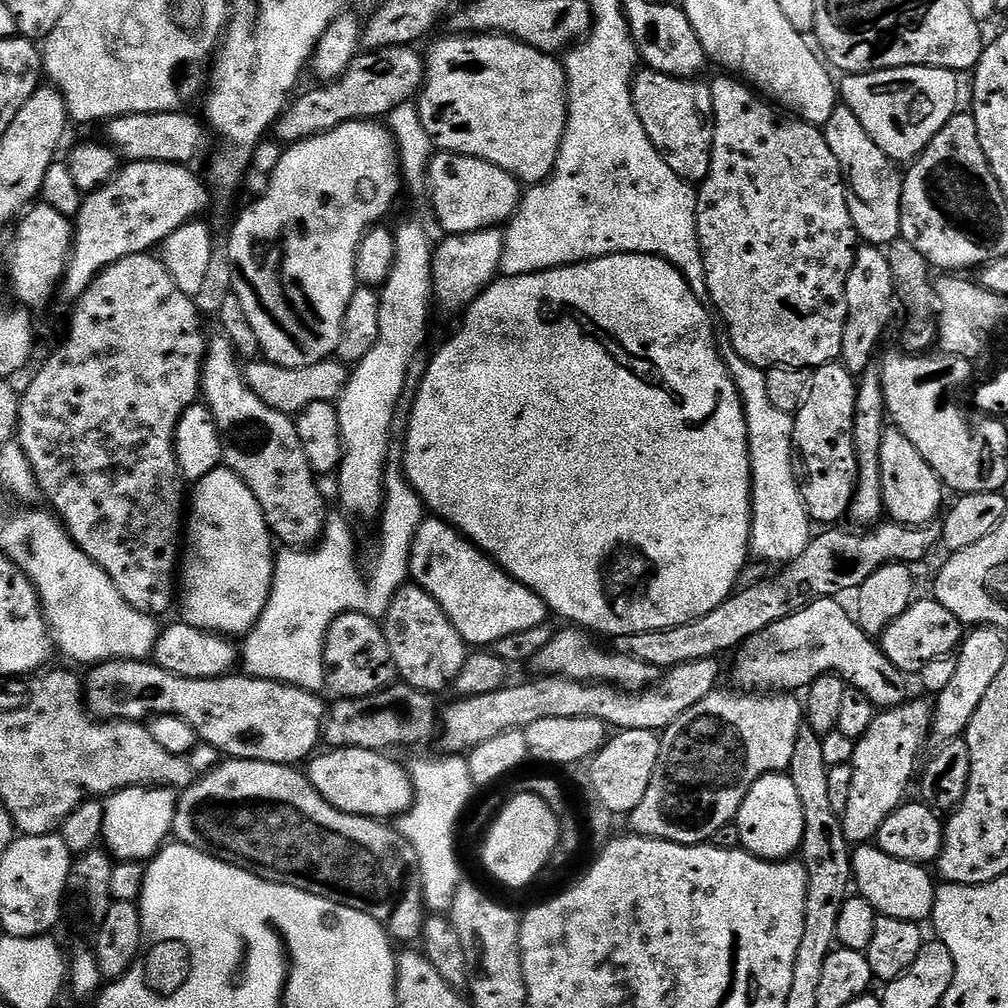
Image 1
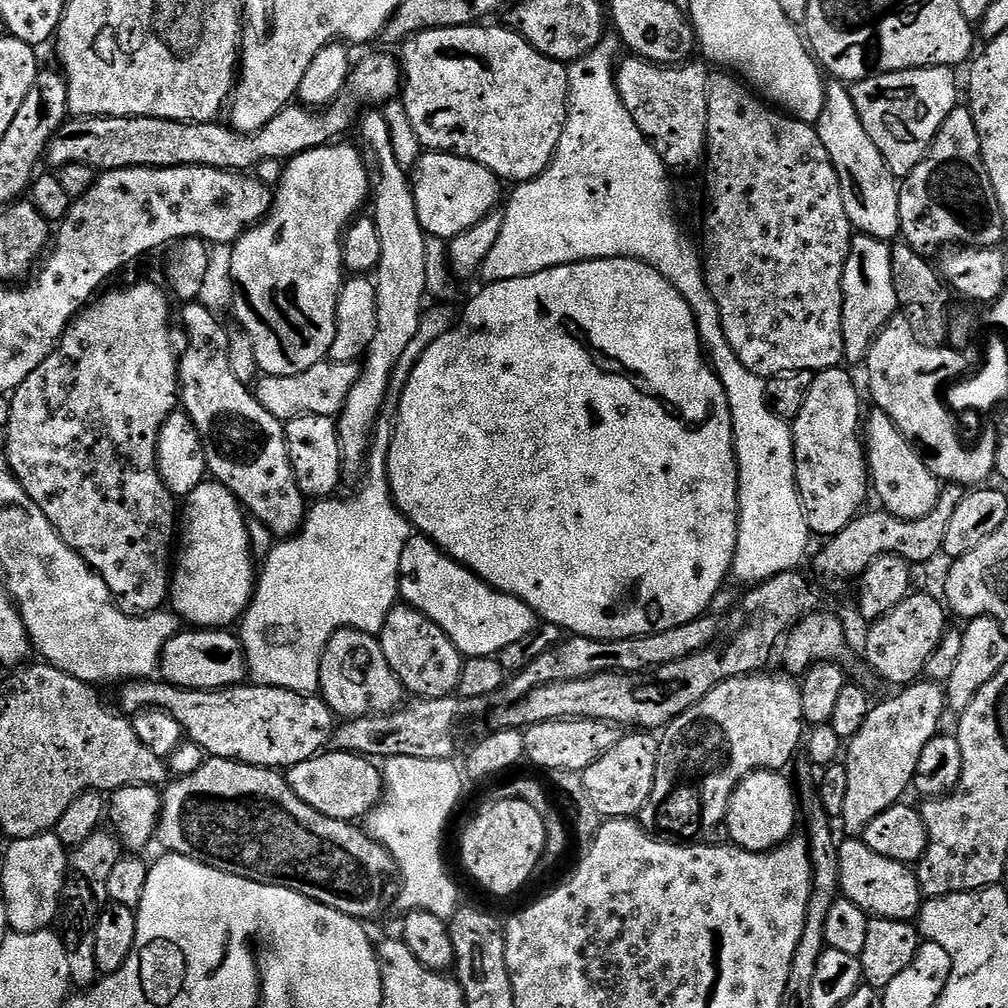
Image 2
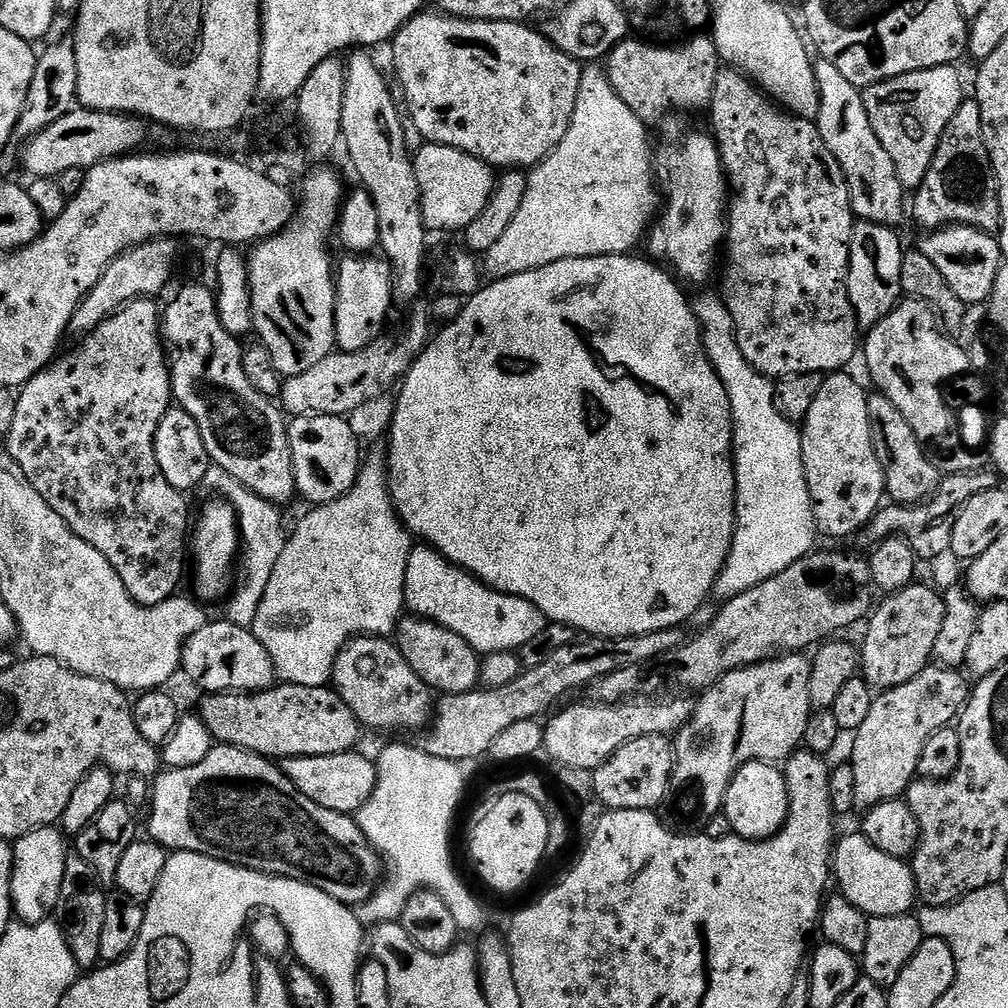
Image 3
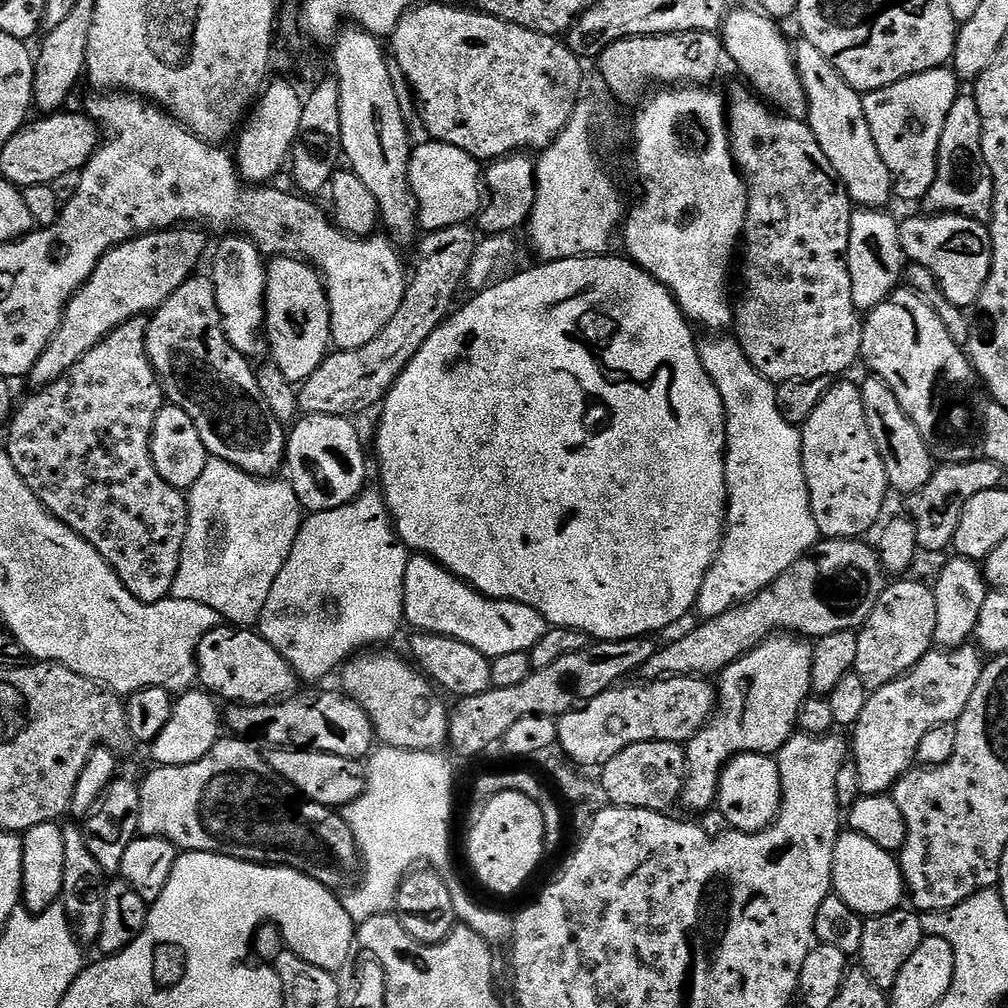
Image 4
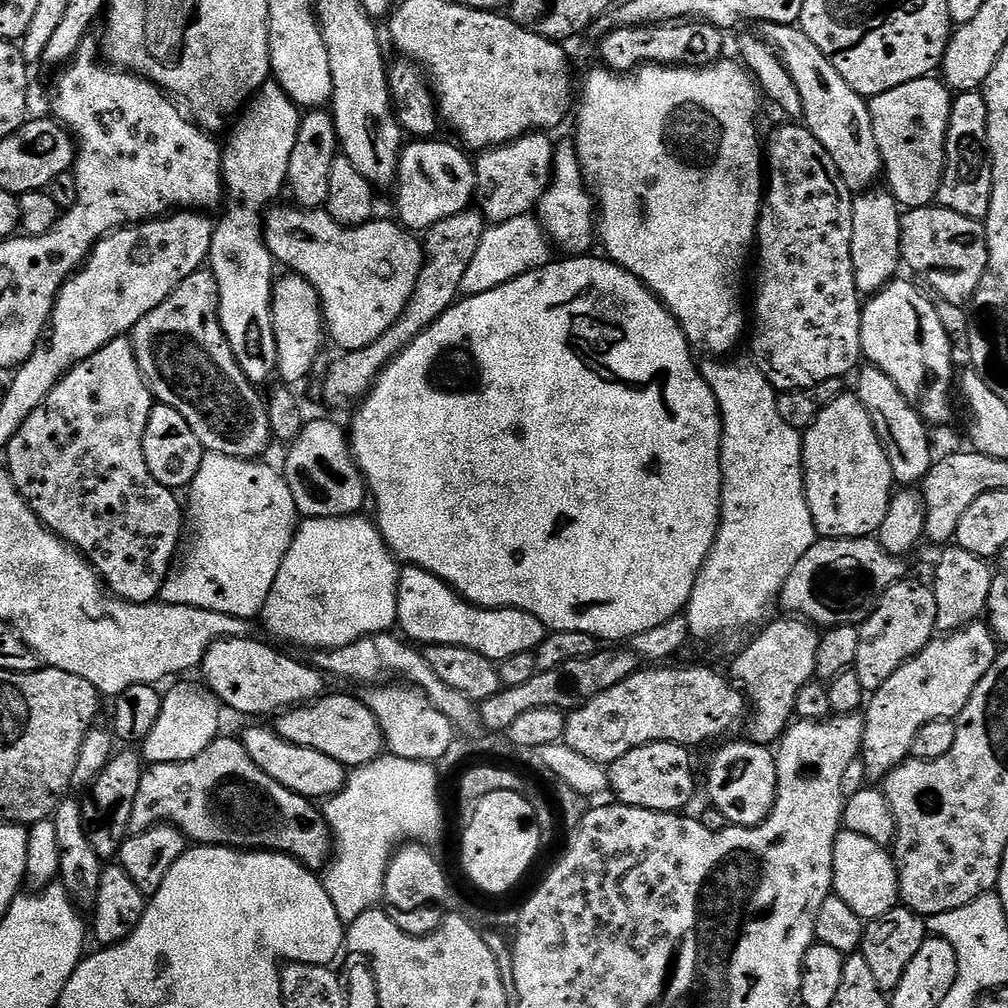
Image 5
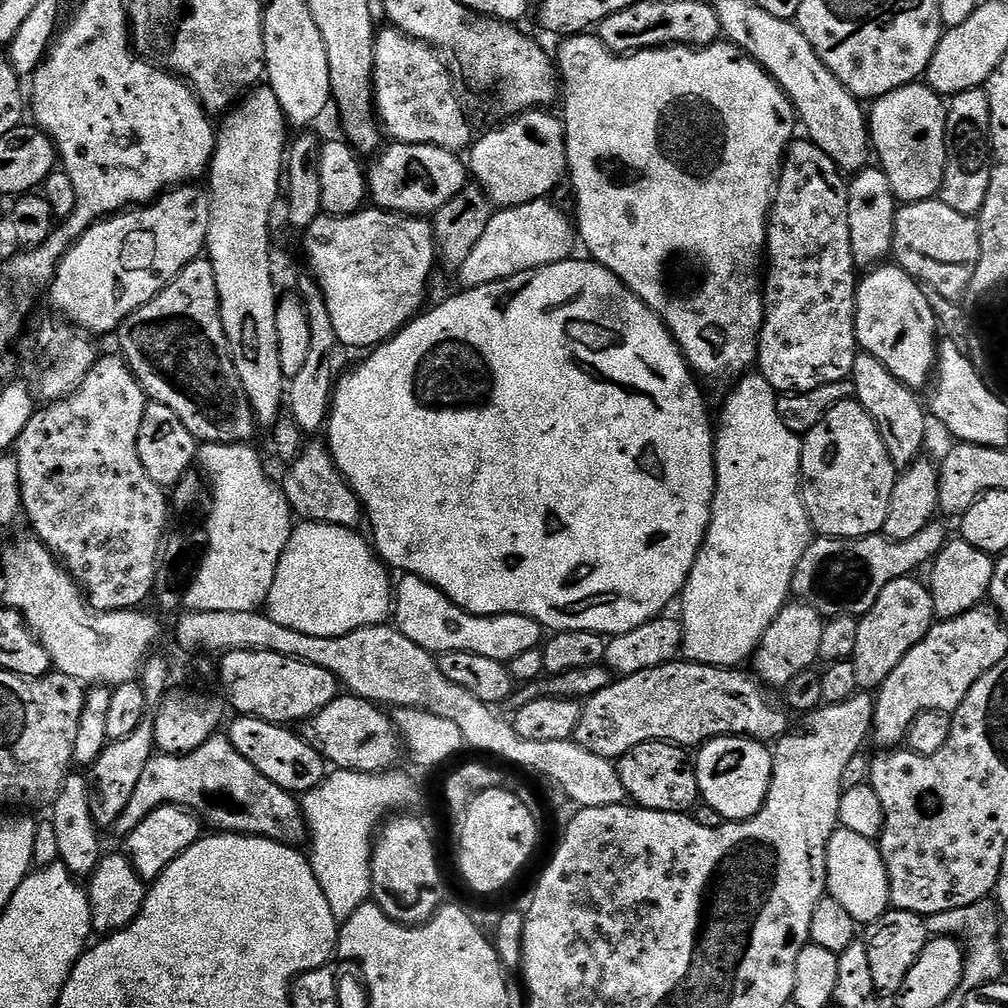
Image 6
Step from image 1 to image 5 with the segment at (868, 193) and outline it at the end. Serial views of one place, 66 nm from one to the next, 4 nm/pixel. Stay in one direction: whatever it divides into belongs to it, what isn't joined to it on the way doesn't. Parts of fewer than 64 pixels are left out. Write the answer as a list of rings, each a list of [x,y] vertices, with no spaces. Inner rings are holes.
[[[765,24],[762,39],[773,48],[776,55],[786,66],[786,70],[798,88],[802,100],[803,123],[822,142],[826,154],[834,158],[834,166],[842,174],[846,186],[853,194],[871,189],[876,179],[881,179],[884,163],[874,138],[874,126],[870,118],[868,100],[849,86],[846,78],[834,70],[830,58],[810,42],[804,29],[796,24]]]

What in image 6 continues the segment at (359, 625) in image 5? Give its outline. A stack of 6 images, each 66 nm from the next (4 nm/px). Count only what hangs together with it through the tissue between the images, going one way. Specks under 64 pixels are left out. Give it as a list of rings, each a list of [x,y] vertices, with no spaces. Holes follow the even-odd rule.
[[[297,523],[278,562],[266,603],[266,614],[274,618],[278,626],[298,630],[298,634],[314,634],[314,638],[338,638],[366,626],[385,623],[394,612],[394,580],[388,577],[389,569],[374,551],[373,545],[369,541],[367,544],[360,534],[342,525]]]

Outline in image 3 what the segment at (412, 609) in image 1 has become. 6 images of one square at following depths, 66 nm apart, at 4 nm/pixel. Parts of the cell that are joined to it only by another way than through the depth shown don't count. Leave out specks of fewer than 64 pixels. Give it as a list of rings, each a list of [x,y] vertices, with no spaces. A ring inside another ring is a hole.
[[[408,614],[397,624],[394,643],[406,658],[410,670],[437,693],[452,695],[473,691],[480,684],[480,656],[458,634],[443,628],[435,620]]]

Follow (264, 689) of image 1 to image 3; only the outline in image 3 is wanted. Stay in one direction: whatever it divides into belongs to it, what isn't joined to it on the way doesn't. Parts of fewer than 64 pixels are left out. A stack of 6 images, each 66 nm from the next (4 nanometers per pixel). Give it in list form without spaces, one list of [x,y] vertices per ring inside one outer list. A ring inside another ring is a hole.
[[[277,683],[265,692],[213,692],[203,697],[198,715],[216,744],[244,748],[273,762],[299,756],[329,756],[357,747],[362,725],[331,687]]]

